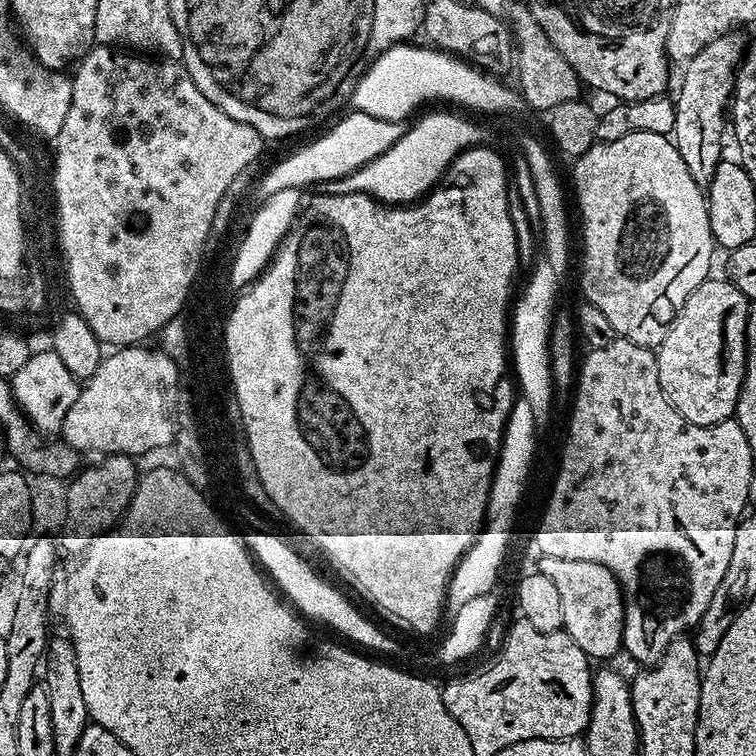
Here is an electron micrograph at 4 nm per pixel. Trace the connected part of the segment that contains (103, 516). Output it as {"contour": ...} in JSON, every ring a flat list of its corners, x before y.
{"contour":[[111,453,101,460,103,461,88,469,86,469,87,467,81,469,67,485,67,525,86,534,85,536,99,535,101,532,115,527,126,513,138,483,138,471,136,472,135,466,137,463,131,457]]}

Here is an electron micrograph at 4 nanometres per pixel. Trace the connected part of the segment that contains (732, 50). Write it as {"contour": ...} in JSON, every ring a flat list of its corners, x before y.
{"contour":[[735,34,714,38,694,58,683,65,684,77,680,80,680,93,675,93,676,117,671,135,690,178,707,189,720,164,720,139,726,136,726,113,730,108,732,88,736,85,736,69,746,51,746,40]]}

